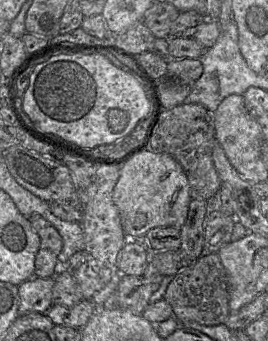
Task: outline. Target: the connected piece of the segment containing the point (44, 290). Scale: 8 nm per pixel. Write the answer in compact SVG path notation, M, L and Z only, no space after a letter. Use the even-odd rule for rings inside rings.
M54 277L40 278L34 281L24 281L18 286L19 307L18 316L31 313L47 314L52 304L52 289Z

